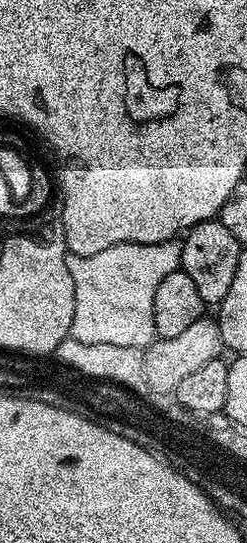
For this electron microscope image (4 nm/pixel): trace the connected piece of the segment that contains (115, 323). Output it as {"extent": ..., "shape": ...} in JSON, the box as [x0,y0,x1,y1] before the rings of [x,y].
{"extent":[68,240,182,348],"shape":[[[172,240],[161,244],[133,244],[132,242],[126,242],[125,244],[117,244],[113,248],[105,248],[105,252],[93,252],[93,256],[77,256],[76,254],[68,253],[69,276],[73,276],[73,284],[75,285],[75,311],[73,312],[70,337],[81,340],[81,344],[125,344],[126,346],[138,346],[140,348],[150,346],[157,337],[155,321],[153,320],[153,296],[157,296],[157,288],[161,284],[161,280],[165,280],[165,276],[169,276],[169,272],[182,267],[182,251],[182,241]]]}

